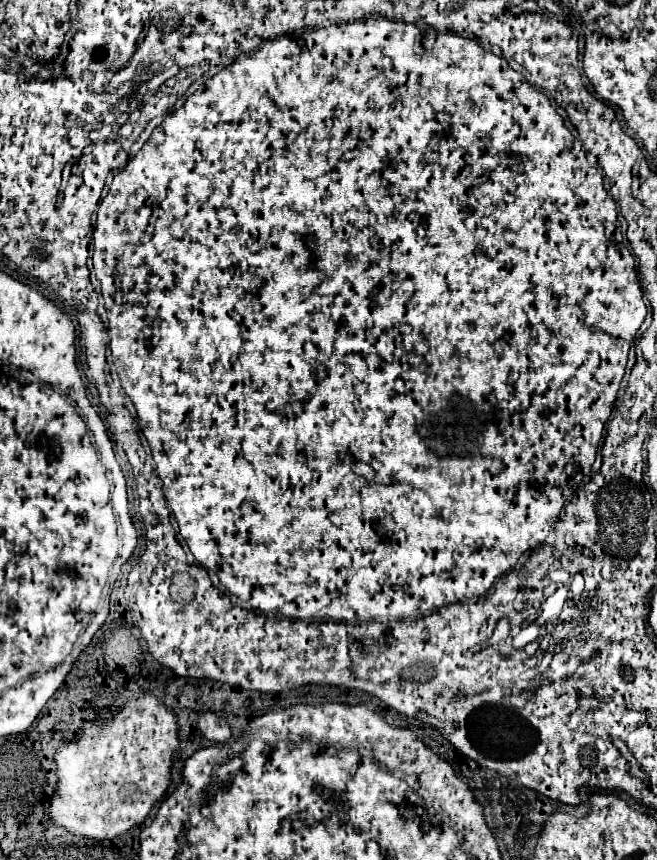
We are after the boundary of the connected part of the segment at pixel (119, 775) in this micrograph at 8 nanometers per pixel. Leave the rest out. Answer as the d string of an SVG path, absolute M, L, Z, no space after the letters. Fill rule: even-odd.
M150 692L126 702L124 710L106 722L106 726L86 722L80 740L64 744L64 748L54 758L58 766L58 788L48 808L50 824L66 828L74 836L86 836L92 840L114 840L120 834L132 830L134 826L142 824L152 806L164 798L164 792L170 784L170 766L176 750L176 716L166 710L166 706Z

